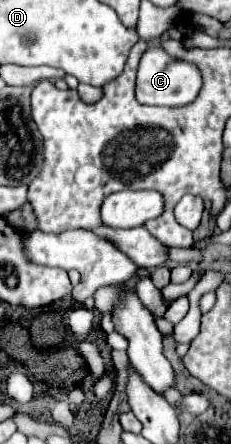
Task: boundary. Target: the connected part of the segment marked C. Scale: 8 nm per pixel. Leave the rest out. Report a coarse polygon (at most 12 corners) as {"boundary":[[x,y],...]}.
{"boundary":[[160,46],[142,54],[140,104],[180,106],[200,90],[194,64]]}

